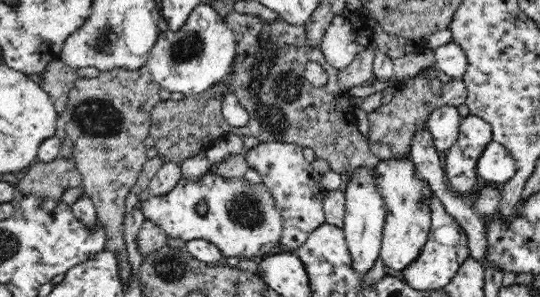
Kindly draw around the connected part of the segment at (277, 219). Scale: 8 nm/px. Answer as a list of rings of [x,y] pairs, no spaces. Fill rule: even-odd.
[[[214,169],[207,171],[202,179],[187,179],[181,177],[172,191],[166,195],[149,196],[143,202],[141,210],[145,218],[152,221],[162,229],[167,237],[182,239],[182,241],[192,241],[193,239],[205,239],[212,242],[222,250],[222,257],[250,258],[254,255],[266,256],[276,252],[279,239],[282,235],[283,219],[280,210],[276,207],[272,194],[263,183],[248,183],[242,179],[223,179],[221,175],[215,173]],[[206,200],[208,210],[205,214],[198,214],[196,205],[200,201]]]

